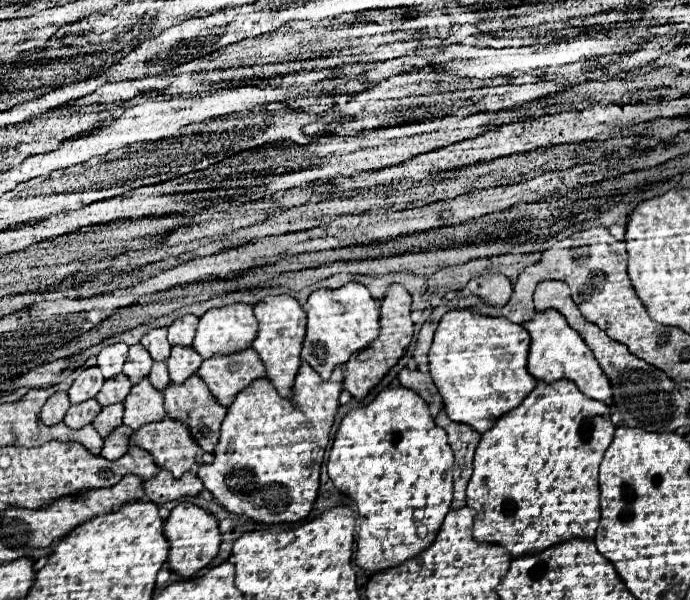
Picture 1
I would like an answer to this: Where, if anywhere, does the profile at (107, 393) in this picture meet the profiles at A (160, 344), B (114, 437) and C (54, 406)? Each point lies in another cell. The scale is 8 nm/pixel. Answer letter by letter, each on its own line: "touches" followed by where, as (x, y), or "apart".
A: apart
B: apart
C: apart

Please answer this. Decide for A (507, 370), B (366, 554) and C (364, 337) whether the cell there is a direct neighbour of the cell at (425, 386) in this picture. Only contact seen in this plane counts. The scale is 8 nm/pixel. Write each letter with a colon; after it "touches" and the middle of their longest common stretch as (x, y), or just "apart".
A: touches (437, 389)
B: touches (421, 397)
C: apart

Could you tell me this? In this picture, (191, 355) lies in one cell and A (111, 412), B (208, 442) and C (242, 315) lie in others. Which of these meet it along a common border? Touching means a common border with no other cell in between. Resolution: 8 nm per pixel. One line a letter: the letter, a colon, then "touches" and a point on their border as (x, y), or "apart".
A: apart
B: touches (183, 381)
C: touches (197, 352)

